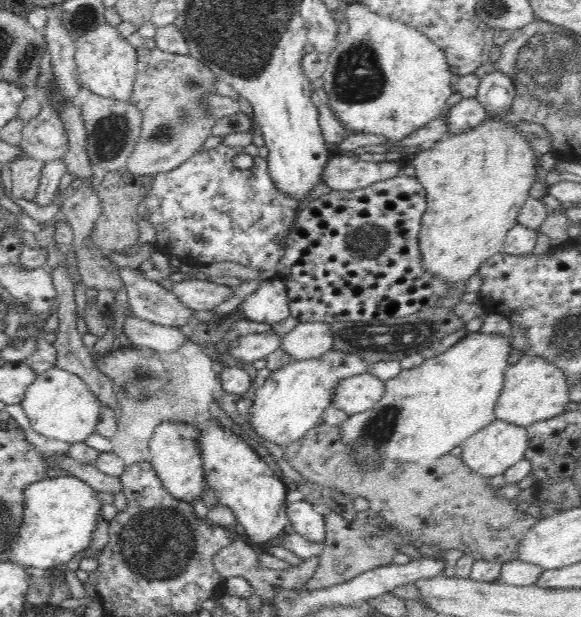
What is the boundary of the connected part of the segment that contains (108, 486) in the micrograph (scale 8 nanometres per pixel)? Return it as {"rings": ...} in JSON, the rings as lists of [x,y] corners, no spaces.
{"rings":[[[70,454],[61,458],[50,457],[48,460],[54,461],[60,466],[60,469],[69,471],[70,476],[82,480],[97,492],[102,491],[112,495],[123,492],[121,480],[118,477],[109,476],[92,465],[79,464],[78,461],[70,457]]]}

